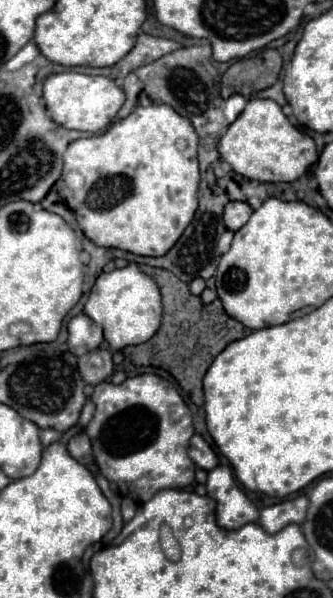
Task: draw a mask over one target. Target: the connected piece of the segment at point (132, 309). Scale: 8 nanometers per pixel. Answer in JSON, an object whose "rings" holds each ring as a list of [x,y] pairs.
{"rings":[[[129,264],[127,268],[119,268],[113,272],[103,272],[85,304],[85,314],[101,324],[105,332],[105,340],[113,350],[121,350],[125,346],[135,346],[147,342],[161,324],[161,294],[155,280],[143,274],[137,264]]]}

